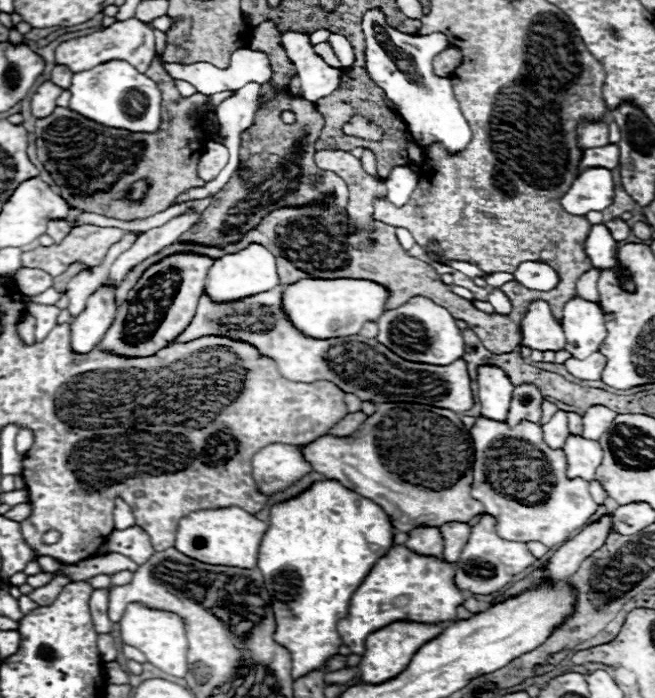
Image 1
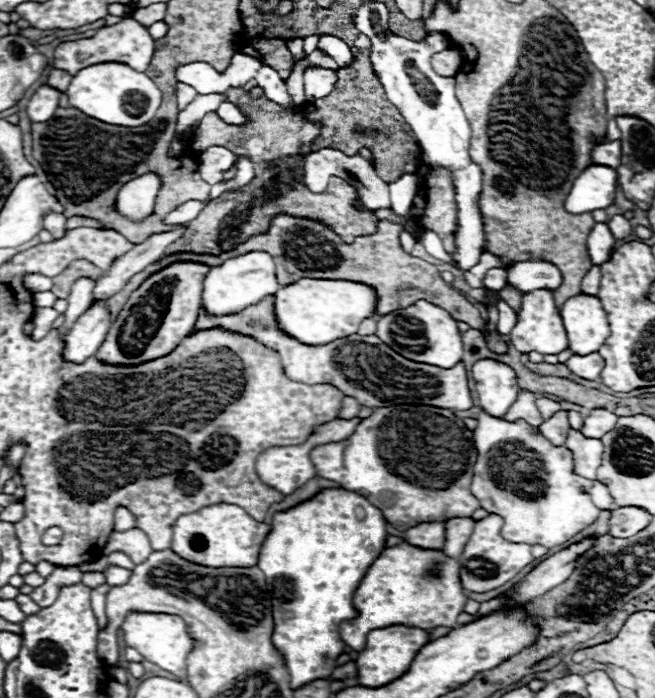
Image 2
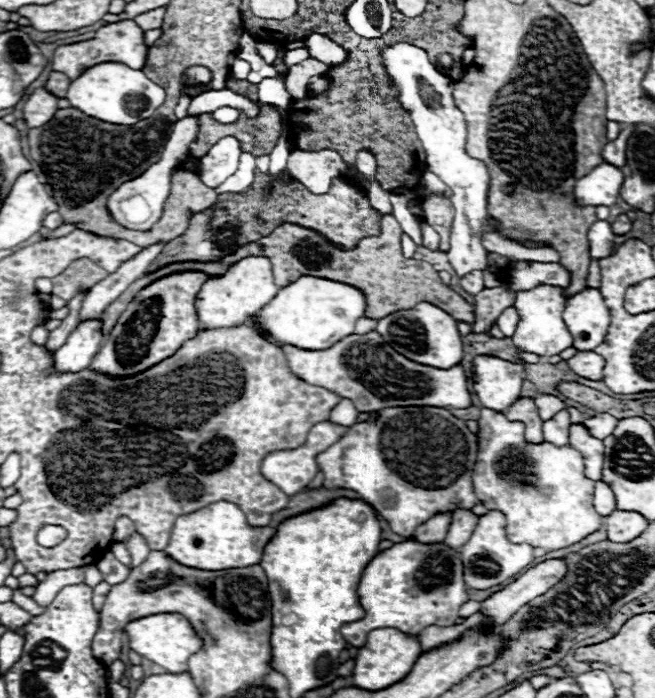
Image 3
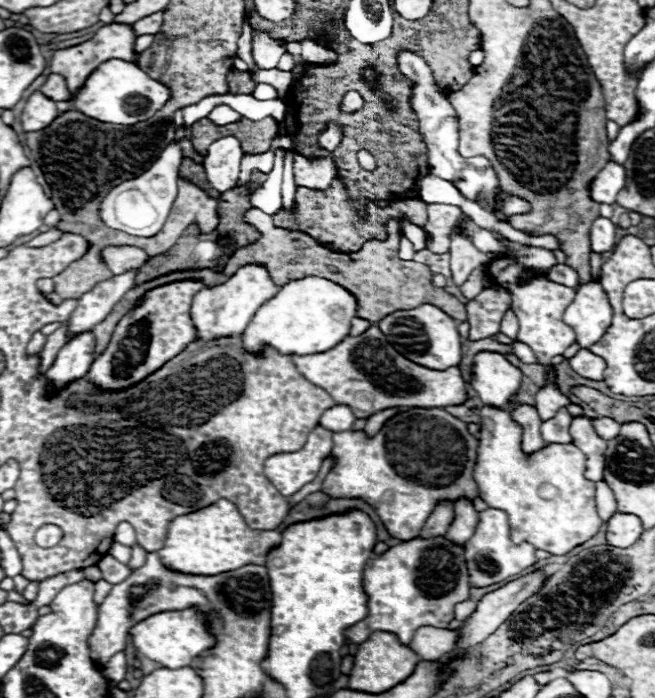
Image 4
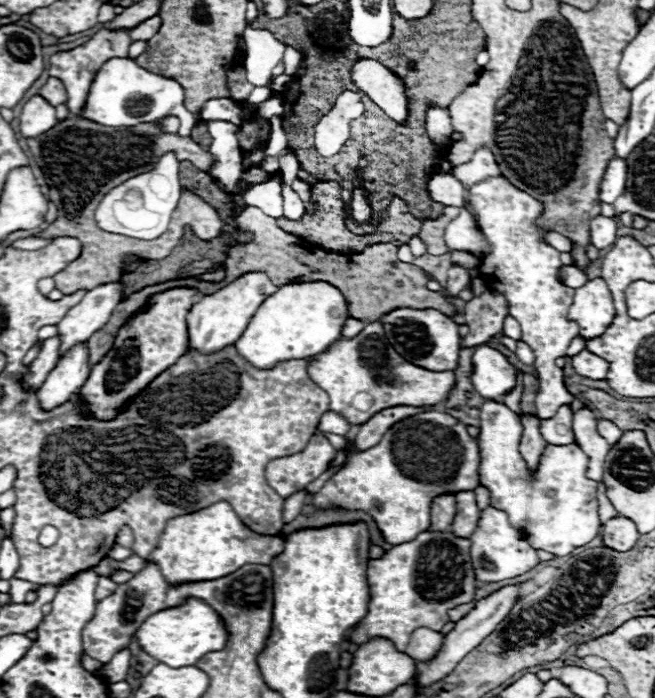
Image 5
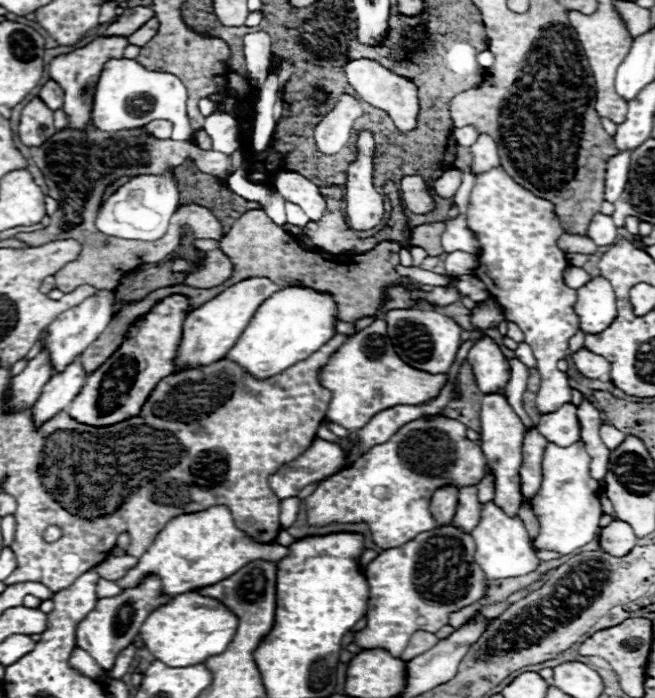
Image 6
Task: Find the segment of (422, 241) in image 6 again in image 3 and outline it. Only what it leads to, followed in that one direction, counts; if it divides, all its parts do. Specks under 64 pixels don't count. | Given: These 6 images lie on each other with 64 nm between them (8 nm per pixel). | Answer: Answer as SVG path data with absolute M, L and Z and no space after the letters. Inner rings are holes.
M429 196L419 200L420 205L424 208L424 220L428 226L432 226L438 236L440 236L440 250L448 252L450 248L450 230L452 216L454 216L454 208L450 200L444 198L434 198Z

